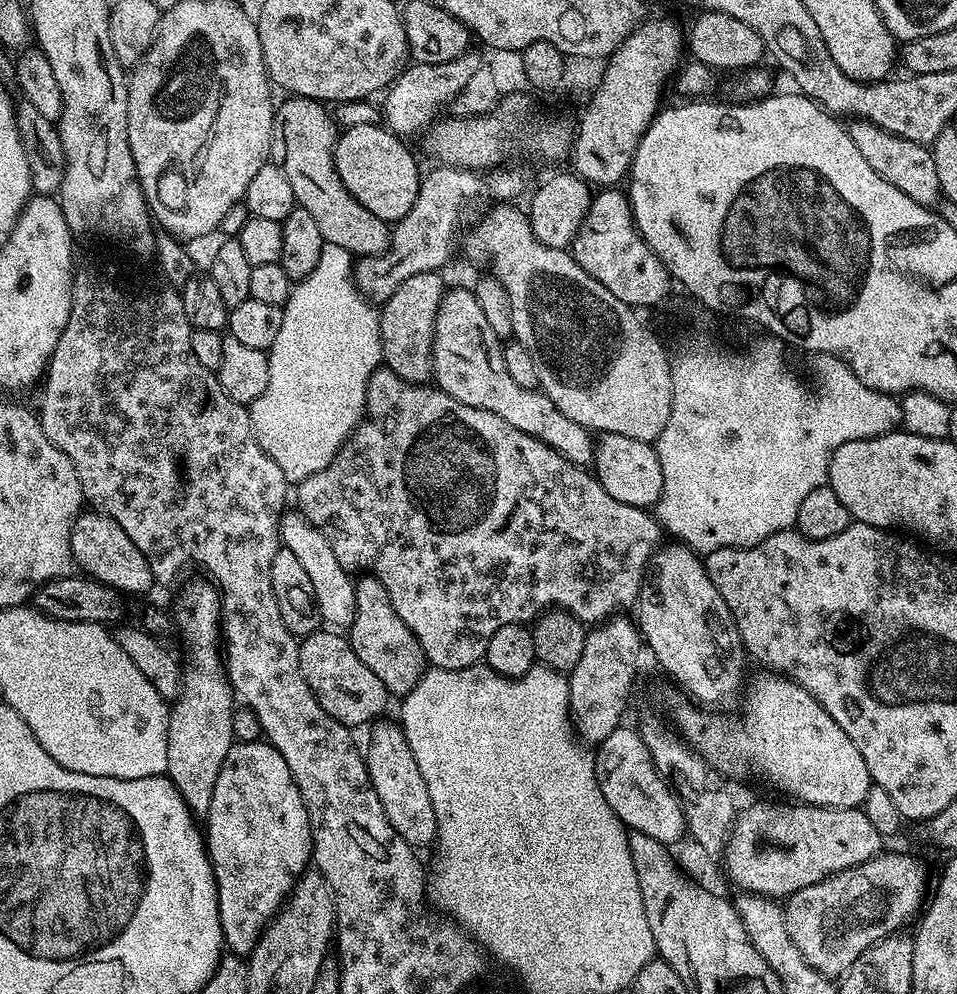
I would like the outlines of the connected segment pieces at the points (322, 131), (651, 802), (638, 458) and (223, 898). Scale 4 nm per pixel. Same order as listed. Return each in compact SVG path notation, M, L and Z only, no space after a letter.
M305 96L287 97L284 105L277 107L274 112L274 127L272 130L272 146L275 155L278 157L280 169L286 174L290 182L290 190L294 190L294 198L297 205L310 210L318 230L322 230L322 238L325 244L342 246L342 250L351 252L353 257L381 256L387 252L394 235L389 221L378 218L378 214L370 214L366 206L362 206L346 190L342 178L336 169L336 137L338 125L331 111L327 112L325 105L318 100L311 100Z
M621 726L614 729L595 749L594 763L598 786L610 810L614 810L614 814L624 823L625 828L642 834L650 834L650 838L658 838L658 842L662 842L665 846L672 846L675 840L685 839L686 825L680 800L672 791L668 781L658 774L650 750L642 742L639 731L635 727Z
M603 433L594 444L594 475L610 498L618 498L618 502L626 502L626 506L648 510L660 501L662 466L658 454L652 444L638 442L638 438Z
M236 742L222 762L214 799L206 811L206 847L216 879L218 910L224 942L229 953L247 957L258 942L261 932L292 893L296 879L303 876L312 859L312 831L302 802L302 794L286 766L286 758L270 743Z

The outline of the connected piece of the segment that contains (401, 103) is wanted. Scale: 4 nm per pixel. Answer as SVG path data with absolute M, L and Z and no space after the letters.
M469 50L457 60L450 62L409 63L404 71L392 81L383 97L385 100L384 104L382 103L382 120L388 131L395 132L401 138L416 135L419 137L427 133L437 123L441 115L439 112L451 105L452 100L466 86L466 82L474 78L474 70L478 70L481 66L482 60L475 50Z

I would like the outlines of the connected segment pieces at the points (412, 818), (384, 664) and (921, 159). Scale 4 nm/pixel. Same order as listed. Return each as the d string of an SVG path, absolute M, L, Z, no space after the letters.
M388 718L373 723L371 728L366 763L372 789L378 794L378 802L382 802L382 810L390 826L394 826L394 830L398 830L401 838L413 849L421 850L427 844L429 847L436 838L434 806L430 802L430 790L426 790L422 770L418 770L418 762L414 762L414 754L404 737L404 729L399 723L391 724Z
M371 574L361 575L359 579L355 581L354 622L350 629L352 649L354 654L358 654L358 658L362 658L362 662L366 662L366 666L370 666L370 670L374 670L374 674L378 674L382 686L386 686L389 694L393 697L403 698L410 690L414 690L414 686L426 671L424 651L418 638L410 630L410 626L406 626L406 622L402 622L402 618L398 618L398 610L394 610L386 586L382 586L382 582L378 582L378 578Z
M859 118L853 119L847 125L847 129L854 146L858 146L858 154L862 154L862 158L866 158L866 162L870 162L873 170L882 178L886 178L890 186L902 190L902 194L914 198L914 202L918 202L923 208L932 208L936 203L941 203L938 170L934 166L931 151L925 145L915 144L906 138L890 134L878 125Z

